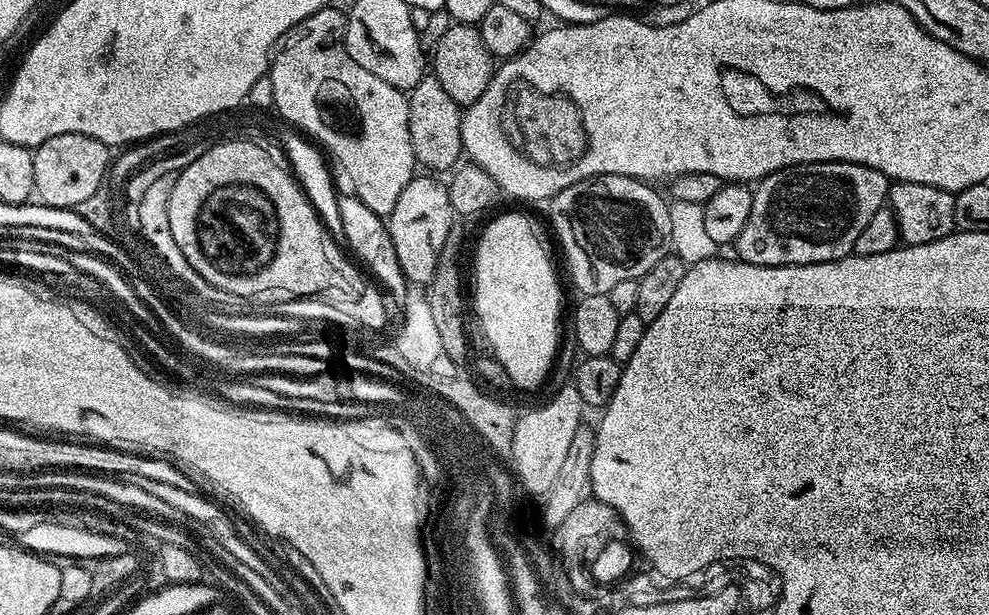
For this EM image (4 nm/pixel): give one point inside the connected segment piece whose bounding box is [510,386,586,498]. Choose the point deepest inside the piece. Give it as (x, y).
(542, 437)

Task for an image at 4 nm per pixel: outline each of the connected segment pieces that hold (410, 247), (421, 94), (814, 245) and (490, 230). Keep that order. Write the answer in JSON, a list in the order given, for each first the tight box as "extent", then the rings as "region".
[{"extent":[386,174,454,286],"region":[[[428,174],[417,175],[408,183],[406,190],[398,194],[398,202],[394,202],[394,210],[386,217],[390,242],[394,242],[402,274],[412,286],[416,284],[427,286],[431,282],[442,250],[446,246],[446,238],[454,230],[450,194],[447,187],[436,180],[439,179]]]},{"extent":[407,74,464,174],"region":[[[431,74],[424,75],[410,89],[407,97],[408,113],[410,114],[410,146],[414,146],[417,165],[432,174],[440,174],[436,172],[444,171],[447,173],[449,170],[455,169],[464,156],[464,143],[462,142],[462,122],[464,118],[461,105],[456,104],[454,98],[450,98],[450,94],[446,94],[446,90],[442,90],[442,82],[438,82],[435,76]]]},{"extent":[734,162,890,266],"region":[[[850,162],[793,164],[764,177],[755,185],[750,206],[750,218],[742,226],[734,245],[735,255],[754,266],[798,266],[834,262],[853,255],[853,248],[862,230],[879,208],[885,207],[890,181],[886,174],[870,166]]]},{"extent":[476,212,560,388],"region":[[[520,212],[495,216],[476,244],[476,316],[485,338],[492,343],[491,355],[502,362],[509,381],[520,388],[536,388],[547,378],[560,344],[560,284],[556,281],[556,268],[531,222]]]}]

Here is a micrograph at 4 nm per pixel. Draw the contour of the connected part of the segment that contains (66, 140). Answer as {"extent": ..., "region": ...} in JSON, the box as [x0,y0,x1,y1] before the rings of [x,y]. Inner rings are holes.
{"extent":[34,134,110,208],"region":[[[58,134],[34,149],[34,186],[35,195],[39,203],[59,208],[75,208],[78,202],[86,202],[94,190],[98,190],[105,183],[104,175],[110,172],[110,158],[108,160],[109,145],[98,138],[90,138],[86,134]]]}

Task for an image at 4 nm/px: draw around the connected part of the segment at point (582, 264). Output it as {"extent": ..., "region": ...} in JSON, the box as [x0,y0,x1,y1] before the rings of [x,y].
{"extent":[552,176,672,296],"region":[[[592,176],[589,180],[574,182],[552,197],[552,228],[564,247],[568,272],[580,296],[606,296],[617,282],[639,280],[657,262],[669,255],[672,247],[669,201],[655,192],[651,183],[634,176]]]}

